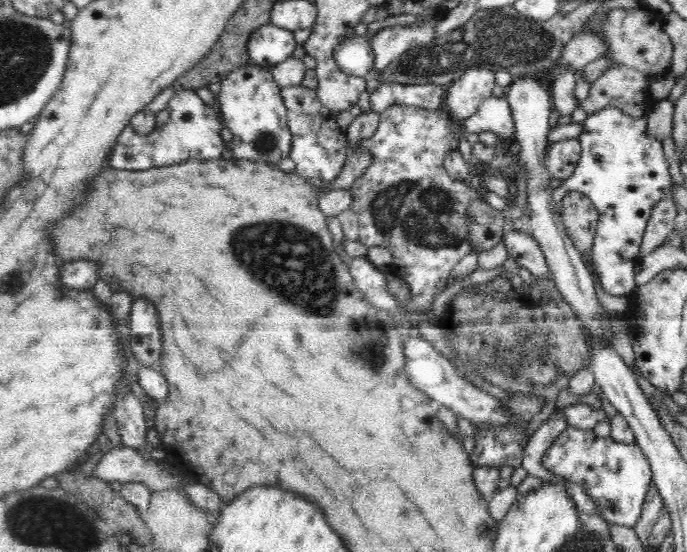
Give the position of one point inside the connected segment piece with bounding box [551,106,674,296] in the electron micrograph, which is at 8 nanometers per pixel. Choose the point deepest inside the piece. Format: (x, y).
(622, 170)

